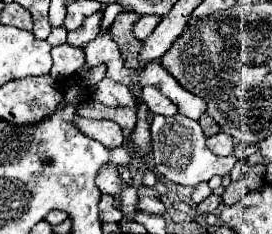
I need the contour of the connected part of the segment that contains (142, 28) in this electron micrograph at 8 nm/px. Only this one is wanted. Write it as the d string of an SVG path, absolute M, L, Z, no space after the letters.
M141 16L133 28L135 36L139 40L145 40L147 36L151 36L151 32L155 30L155 24L159 24L159 20L161 20L161 16Z

